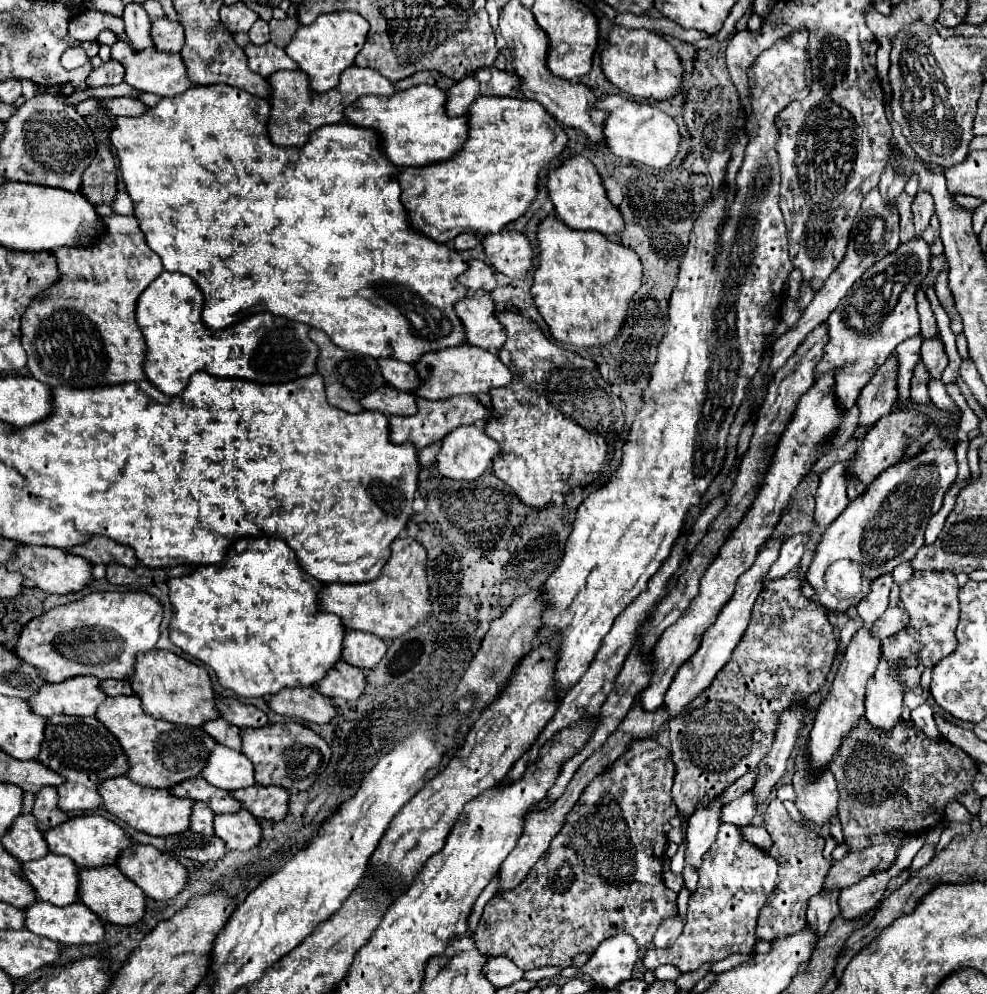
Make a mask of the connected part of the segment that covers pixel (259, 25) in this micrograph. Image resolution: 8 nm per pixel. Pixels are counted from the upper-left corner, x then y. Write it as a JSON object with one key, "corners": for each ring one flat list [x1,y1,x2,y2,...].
{"corners":[[257,20,253,28,249,30,249,38,253,44,265,44,269,42,269,24,263,20]]}

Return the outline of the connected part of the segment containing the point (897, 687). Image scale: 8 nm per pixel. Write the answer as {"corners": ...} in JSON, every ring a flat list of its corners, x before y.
{"corners":[[881,658,877,672,867,684,865,718,873,728,883,732,891,732,901,720,903,712,903,688,895,676,897,670,889,668,889,664,885,664,885,660]]}

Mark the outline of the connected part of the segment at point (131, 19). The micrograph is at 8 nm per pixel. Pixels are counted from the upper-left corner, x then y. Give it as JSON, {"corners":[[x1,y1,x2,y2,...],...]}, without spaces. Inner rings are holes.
{"corners":[[141,4,125,6,123,20,125,20,125,34,127,34,127,40,131,42,133,50,141,52,141,50,153,46,151,20,147,18,147,14,145,14]]}

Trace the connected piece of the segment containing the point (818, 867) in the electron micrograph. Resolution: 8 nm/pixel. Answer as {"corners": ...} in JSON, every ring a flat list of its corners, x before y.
{"corners":[[773,800,767,808,765,828,773,838,773,846,769,852,779,860,779,878,777,878,773,896,769,896,765,908,759,914,757,938,765,942,773,942,777,938,785,938,795,932,801,932,807,926,807,920,805,920,807,902,811,896,821,892,825,876,829,872,829,864,821,856,825,840,813,832,811,824,807,826,795,824,779,800]]}

